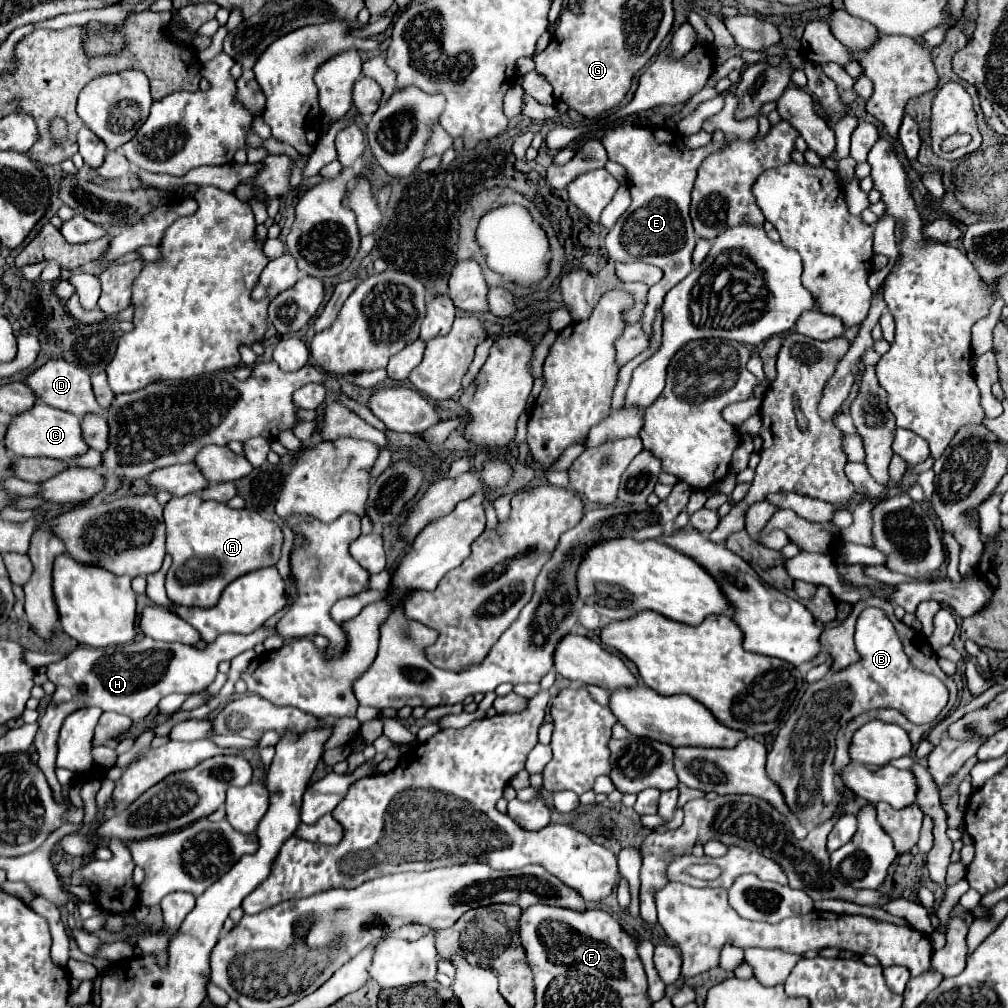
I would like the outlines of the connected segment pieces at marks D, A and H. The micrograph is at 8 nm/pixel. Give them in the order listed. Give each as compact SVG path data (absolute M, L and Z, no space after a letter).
M50 360L44 366L36 368L28 378L26 384L34 390L34 394L38 396L38 400L46 402L48 406L66 410L76 414L78 418L86 416L86 414L106 414L106 410L102 410L96 402L96 396L92 392L92 384L90 384L90 374L84 368L78 368L66 360Z
M198 494L176 496L164 506L166 522L166 550L172 556L172 566L166 574L166 592L176 606L198 606L212 608L218 604L222 590L236 578L266 566L276 566L284 534L276 522L264 520L252 510L234 510L216 500L202 500Z
M258 628L252 634L224 634L218 636L212 644L204 648L180 644L180 642L158 642L152 638L142 638L138 642L128 642L124 646L108 646L108 648L78 648L68 654L64 660L46 666L48 678L56 684L56 692L52 694L44 716L40 718L40 728L34 738L34 748L40 756L38 766L46 774L48 784L52 784L54 796L60 798L60 782L56 780L56 740L58 730L66 716L76 710L96 706L102 712L118 712L134 722L146 718L156 704L168 694L196 694L208 688L216 674L218 664L224 660L232 660L244 650L262 644L266 636L276 634L276 628Z

